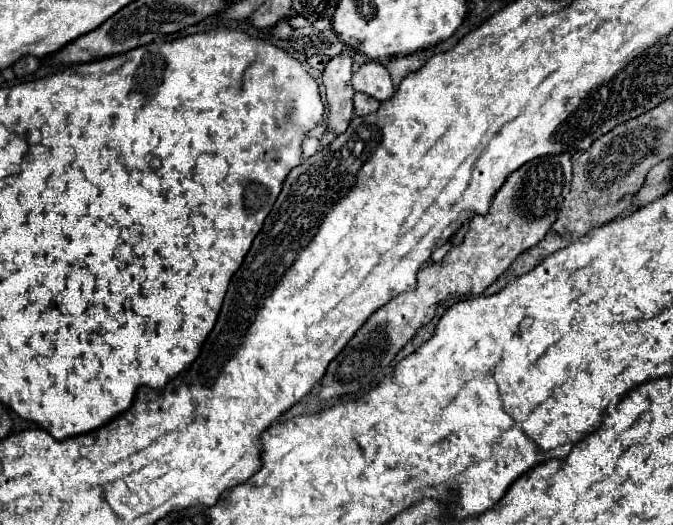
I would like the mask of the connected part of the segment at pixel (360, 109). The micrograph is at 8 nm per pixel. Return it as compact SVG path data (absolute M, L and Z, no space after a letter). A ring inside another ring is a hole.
M355 92L355 114L357 116L367 116L367 114L373 114L377 112L379 108L379 102L367 94L361 94L361 92Z

